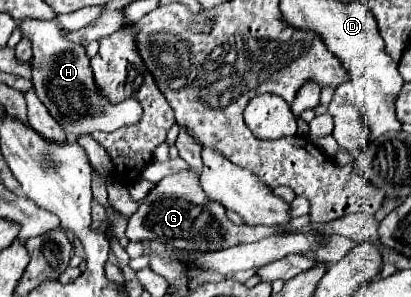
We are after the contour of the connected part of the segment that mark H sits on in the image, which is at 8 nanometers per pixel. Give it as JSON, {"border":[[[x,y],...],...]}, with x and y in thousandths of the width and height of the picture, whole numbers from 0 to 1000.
{"border":[[[61,61],[46,81],[51,121],[75,135],[80,195],[75,195],[75,269],[95,337],[119,364],[124,391],[148,418],[168,465],[187,465],[197,451],[221,451],[226,438],[275,444],[294,424],[333,418],[348,391],[348,364],[328,330],[309,330],[290,350],[265,350],[260,330],[241,316],[226,276],[226,242],[217,222],[217,195],[207,189],[207,162],[153,128],[139,94],[139,67],[105,74]]]}

